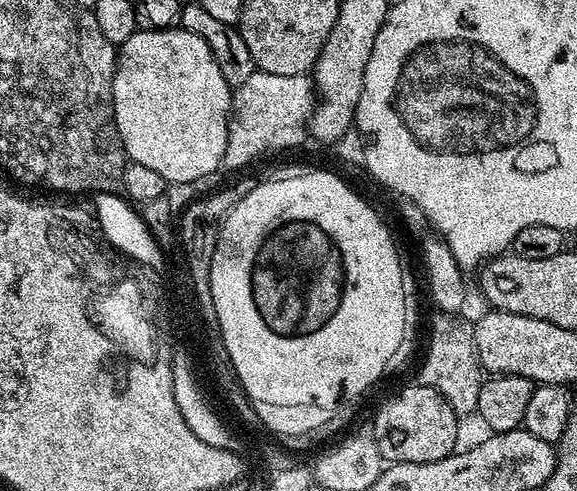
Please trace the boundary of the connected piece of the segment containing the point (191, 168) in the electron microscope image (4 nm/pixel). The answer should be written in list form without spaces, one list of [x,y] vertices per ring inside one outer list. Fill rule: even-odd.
[[[183,29],[137,31],[119,44],[112,82],[114,117],[124,151],[131,162],[155,169],[169,185],[196,183],[221,169],[226,153],[228,117],[232,113],[233,88],[228,86],[210,45]]]

